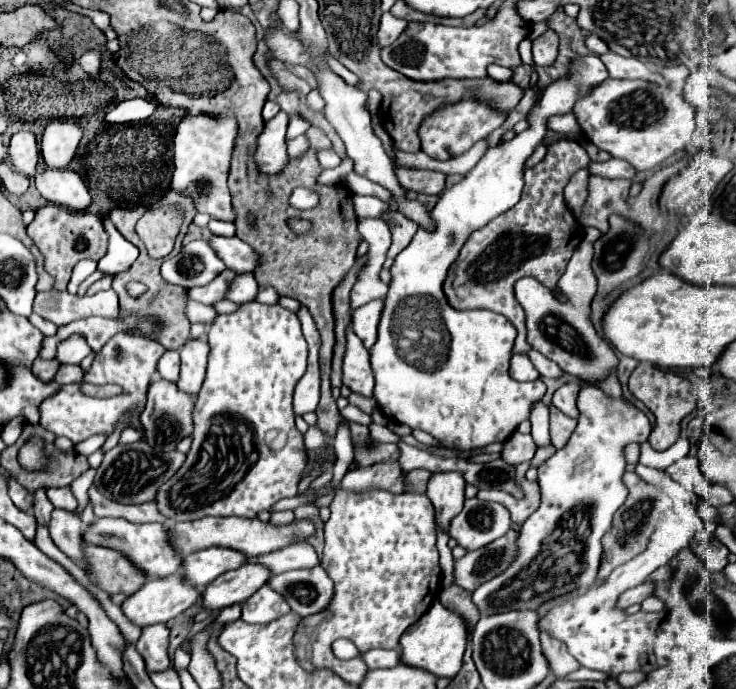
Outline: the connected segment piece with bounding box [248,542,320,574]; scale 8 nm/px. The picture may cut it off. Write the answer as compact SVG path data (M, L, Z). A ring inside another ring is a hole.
M300 542L276 552L270 552L266 556L258 556L258 558L250 558L248 562L258 562L268 566L274 574L282 574L286 570L294 570L294 568L314 568L320 560L316 556L316 550L308 544L308 542Z

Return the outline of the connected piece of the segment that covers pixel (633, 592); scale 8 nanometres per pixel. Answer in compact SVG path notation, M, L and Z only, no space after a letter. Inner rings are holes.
M644 582L644 584L636 586L636 588L626 590L626 592L622 594L622 598L618 600L618 606L620 606L620 608L628 608L630 604L642 602L642 600L646 600L646 598L652 596L652 594L654 594L654 584L652 584L652 582Z

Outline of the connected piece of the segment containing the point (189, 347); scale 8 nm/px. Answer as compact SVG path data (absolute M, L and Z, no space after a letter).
M188 340L180 348L182 356L182 370L178 380L178 390L196 396L206 374L206 358L208 358L208 344L206 340Z

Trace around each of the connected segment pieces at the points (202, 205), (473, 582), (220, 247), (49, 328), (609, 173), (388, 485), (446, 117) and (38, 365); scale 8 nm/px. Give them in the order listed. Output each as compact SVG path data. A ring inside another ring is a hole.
M208 114L188 116L178 124L174 138L174 178L172 188L186 192L198 212L206 212L216 220L234 222L234 206L228 190L228 170L234 150L234 140L238 134L236 118L216 118Z
M512 524L512 528L502 538L456 560L456 584L468 592L474 592L478 584L484 584L484 580L492 580L494 576L498 576L498 572L504 572L510 566L510 560L514 560L518 532L520 524Z
M212 236L210 244L216 250L216 254L224 260L224 264L236 274L254 274L254 270L260 264L260 256L238 236L232 238Z
M32 314L28 320L30 320L30 322L32 322L32 324L42 332L42 334L46 336L53 336L56 334L56 332L54 332L54 324L52 322L44 320L44 318L36 316L36 314Z
M612 158L608 162L590 162L588 164L588 172L592 176L602 176L602 178L626 178L632 180L636 170L626 162L626 160L618 160Z
M382 462L370 464L366 468L350 468L340 484L340 488L362 492L370 488L380 488L388 492L404 492L406 490L406 472L402 472L398 462Z
M464 100L452 106L444 106L438 112L430 114L426 120L422 120L418 130L422 140L422 150L436 160L456 158L468 152L478 140L486 138L494 128L498 128L504 122L504 118L506 114L494 112L488 104L480 104L478 100Z
M37 358L32 365L32 372L43 382L48 382L53 379L59 367L60 363L55 358L52 360Z

